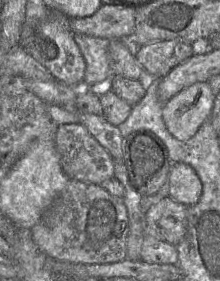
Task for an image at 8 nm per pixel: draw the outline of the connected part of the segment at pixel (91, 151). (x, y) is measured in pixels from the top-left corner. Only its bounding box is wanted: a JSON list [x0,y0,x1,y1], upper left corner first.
[55,123,114,185]

